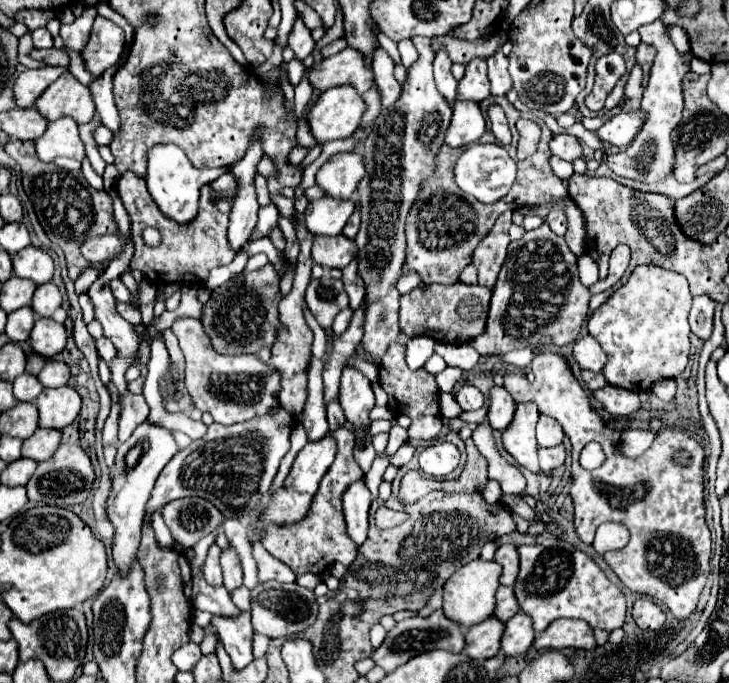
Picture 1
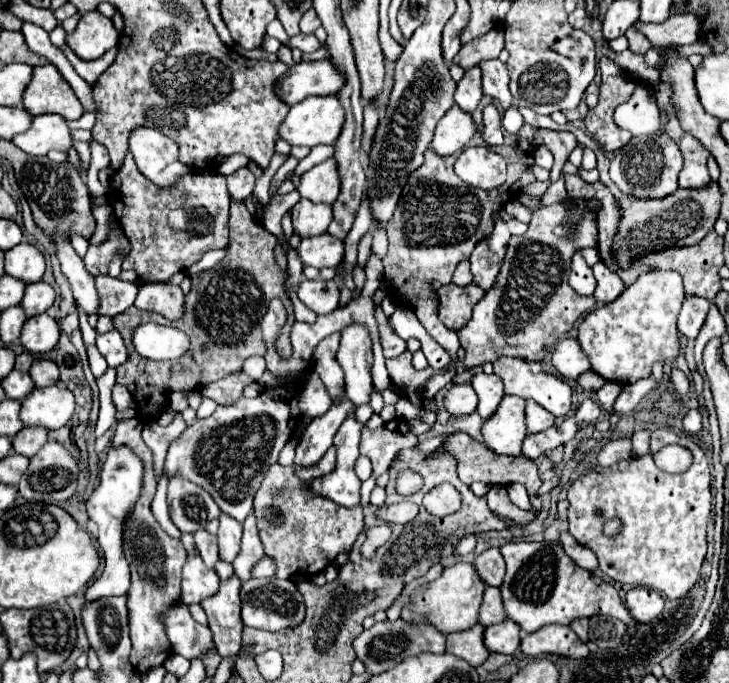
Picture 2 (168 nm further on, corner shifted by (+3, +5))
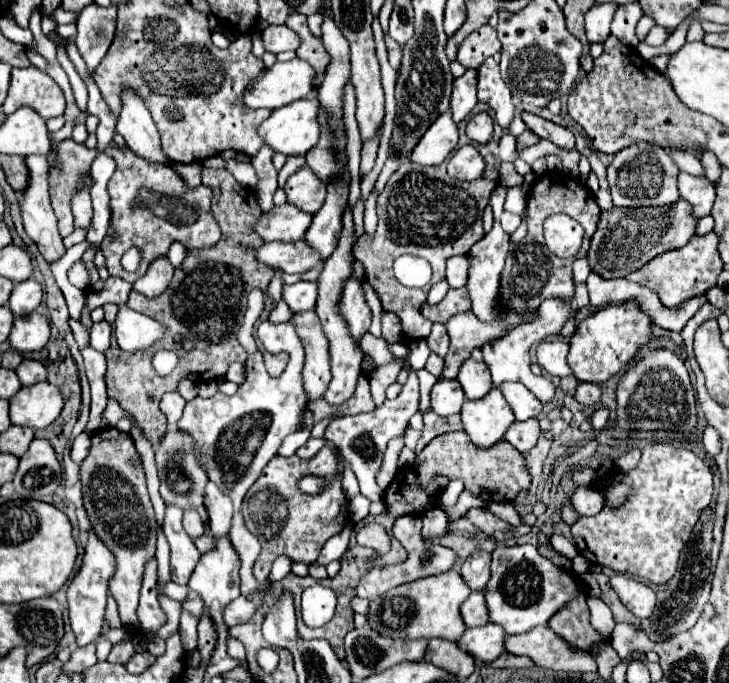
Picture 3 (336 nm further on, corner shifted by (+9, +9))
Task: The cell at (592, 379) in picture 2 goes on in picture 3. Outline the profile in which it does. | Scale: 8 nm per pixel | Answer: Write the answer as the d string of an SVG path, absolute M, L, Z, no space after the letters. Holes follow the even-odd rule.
M578 382L578 390L576 390L576 400L584 406L592 406L596 404L600 398L600 386L594 382Z

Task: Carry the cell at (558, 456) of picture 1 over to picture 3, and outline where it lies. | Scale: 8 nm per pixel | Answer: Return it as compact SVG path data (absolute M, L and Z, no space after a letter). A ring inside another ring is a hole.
M536 418L526 420L526 422L514 422L510 430L506 432L506 440L522 454L536 446L538 436L540 436L540 424Z

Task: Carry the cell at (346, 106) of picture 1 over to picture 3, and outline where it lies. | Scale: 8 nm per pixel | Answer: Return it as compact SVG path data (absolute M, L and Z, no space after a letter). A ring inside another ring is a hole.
M302 98L302 100L294 100L288 106L282 106L278 110L274 110L270 114L268 120L264 120L258 128L258 134L262 136L262 140L274 150L274 152L282 152L286 156L290 154L300 154L304 156L310 148L316 146L316 142L320 140L320 122L318 122L318 108L320 102L318 98Z

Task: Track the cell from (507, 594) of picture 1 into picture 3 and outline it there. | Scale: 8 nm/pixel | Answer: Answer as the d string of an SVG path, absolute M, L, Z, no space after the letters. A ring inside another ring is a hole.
M478 590L478 592L472 592L466 602L462 604L460 608L462 612L462 618L464 618L464 624L468 628L476 628L476 626L484 626L488 624L488 608L486 608L486 598L484 598L484 592Z

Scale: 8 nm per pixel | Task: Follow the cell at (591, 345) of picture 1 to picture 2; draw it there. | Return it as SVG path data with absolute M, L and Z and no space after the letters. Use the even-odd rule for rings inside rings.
M564 338L552 350L552 364L560 372L560 376L576 380L580 374L584 374L590 368L588 358L584 356L586 354L580 350L576 338Z

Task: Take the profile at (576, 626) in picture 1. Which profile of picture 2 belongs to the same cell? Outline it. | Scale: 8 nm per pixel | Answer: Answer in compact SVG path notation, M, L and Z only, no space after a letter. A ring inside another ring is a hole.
M548 624L532 634L526 634L522 638L520 650L524 656L532 656L532 658L558 654L558 656L566 656L572 660L582 660L590 654L588 646L578 640L572 628L560 626L560 624Z

